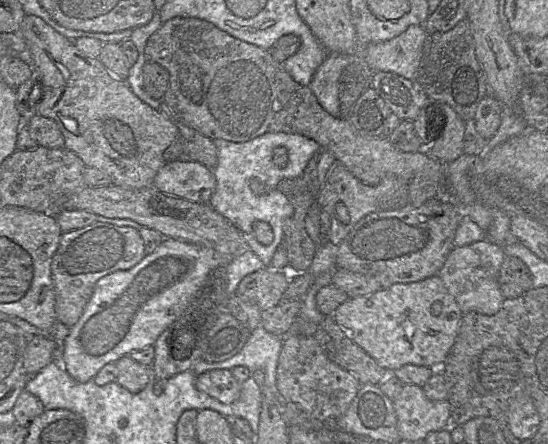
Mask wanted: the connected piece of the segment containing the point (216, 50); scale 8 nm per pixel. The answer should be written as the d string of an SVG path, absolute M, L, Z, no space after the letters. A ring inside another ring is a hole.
M175 17L161 24L149 37L145 55L148 62L164 67L170 73L170 83L163 98L180 121L211 139L223 139L242 143L270 132L300 134L317 142L322 149L328 150L336 161L345 166L358 180L366 185L377 185L386 176L396 176L405 181L416 175L428 175L438 182L445 183L445 165L429 153L403 152L397 149L388 138L367 137L361 135L347 118L335 118L327 113L307 86L297 83L283 65L275 61L269 51L256 45L239 40L214 24L194 17ZM183 65L195 65L201 69L203 86L200 103L193 102L182 93L179 72Z

